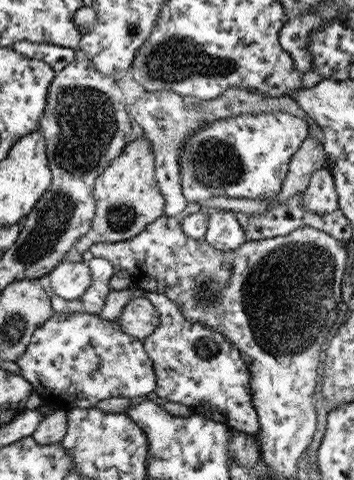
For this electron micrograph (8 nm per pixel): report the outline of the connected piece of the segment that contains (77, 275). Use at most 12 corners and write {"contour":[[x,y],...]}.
{"contour":[[65,260],[45,281],[48,294],[80,298],[92,284],[88,262]]}

